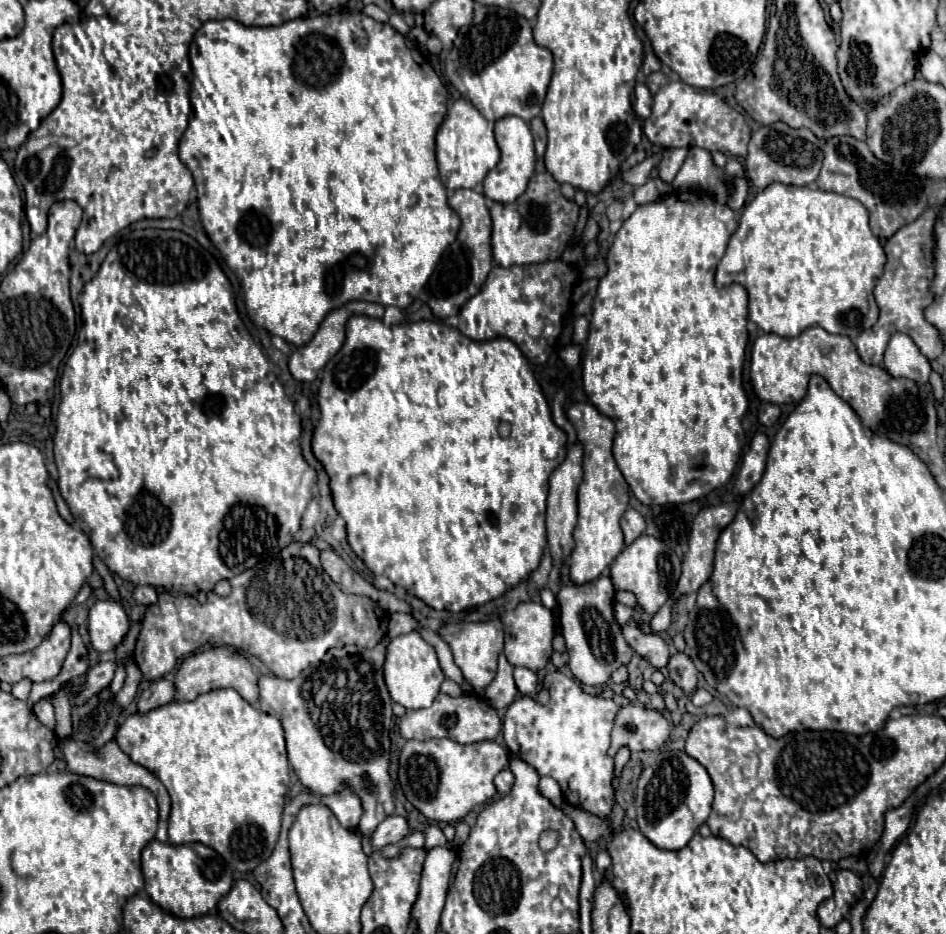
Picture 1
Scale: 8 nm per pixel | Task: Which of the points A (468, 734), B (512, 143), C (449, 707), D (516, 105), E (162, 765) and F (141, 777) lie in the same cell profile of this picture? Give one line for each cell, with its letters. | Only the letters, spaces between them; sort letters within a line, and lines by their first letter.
A C
B
D
E
F

